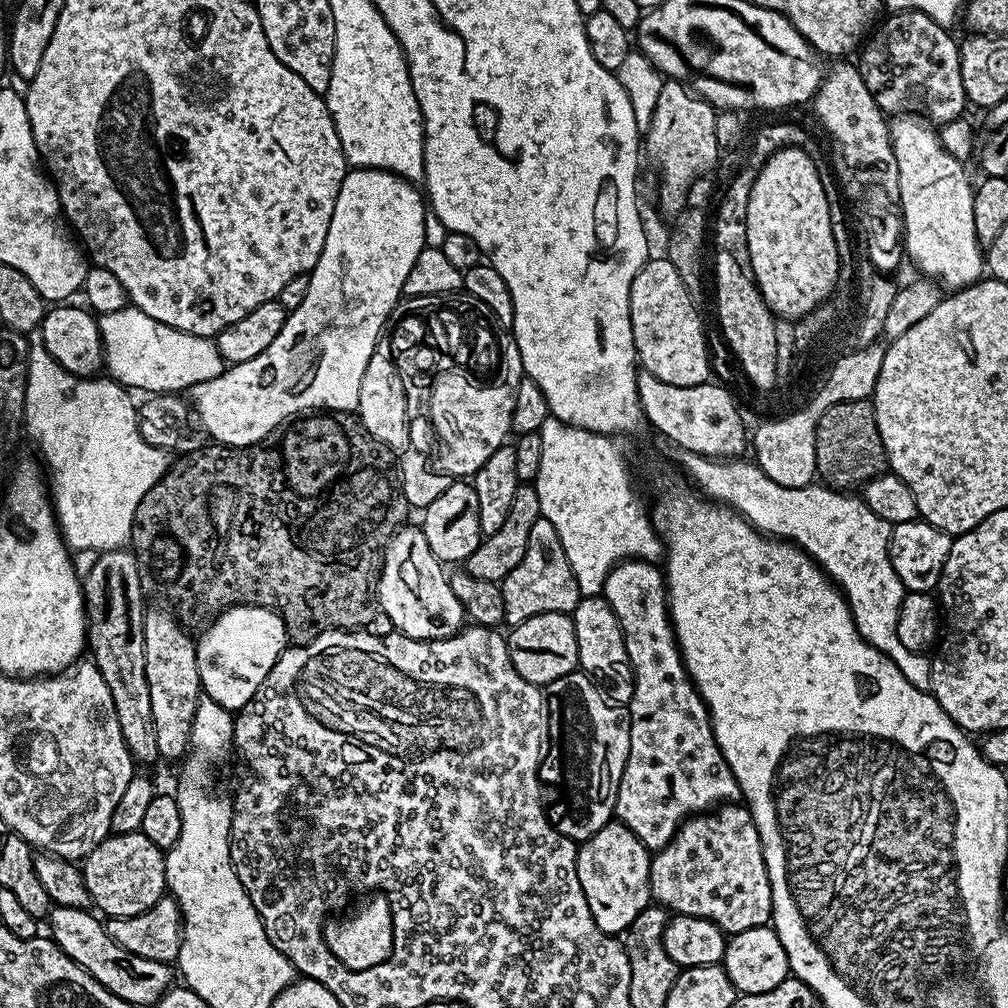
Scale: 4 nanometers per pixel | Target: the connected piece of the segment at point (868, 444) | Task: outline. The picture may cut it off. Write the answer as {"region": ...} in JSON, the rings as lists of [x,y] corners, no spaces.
{"region":[[[871,399],[842,401],[830,406],[818,419],[816,448],[816,476],[830,488],[856,490],[889,471],[888,455],[878,434],[876,410]]]}

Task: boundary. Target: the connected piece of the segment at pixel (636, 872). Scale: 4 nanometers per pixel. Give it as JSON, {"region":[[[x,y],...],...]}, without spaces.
{"region":[[[610,822],[602,826],[589,840],[579,845],[576,854],[578,882],[582,886],[582,894],[586,894],[590,914],[594,914],[594,922],[601,930],[609,934],[623,934],[630,922],[634,922],[634,918],[638,918],[638,914],[642,914],[642,910],[649,907],[652,900],[651,865],[652,856],[649,848],[625,824],[619,822]]]}

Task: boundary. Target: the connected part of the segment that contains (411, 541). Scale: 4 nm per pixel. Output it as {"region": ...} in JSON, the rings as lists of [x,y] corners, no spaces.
{"region":[[[405,526],[390,538],[384,552],[384,569],[380,571],[378,608],[383,615],[384,612],[388,615],[395,631],[415,640],[444,640],[465,627],[462,602],[454,598],[445,565],[430,550],[423,527]]]}

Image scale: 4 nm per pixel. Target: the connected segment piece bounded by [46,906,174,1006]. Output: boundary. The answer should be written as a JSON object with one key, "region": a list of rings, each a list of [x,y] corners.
{"region":[[[53,907],[46,917],[46,923],[52,927],[51,940],[79,968],[89,972],[98,982],[102,982],[102,986],[106,986],[110,994],[118,994],[118,998],[134,1006],[140,1004],[155,1006],[167,994],[169,988],[173,987],[173,965],[154,962],[150,958],[138,958],[138,954],[130,954],[130,950],[122,950],[122,946],[118,946],[118,942],[110,938],[105,925],[99,924],[90,913],[91,911],[82,908]]]}

